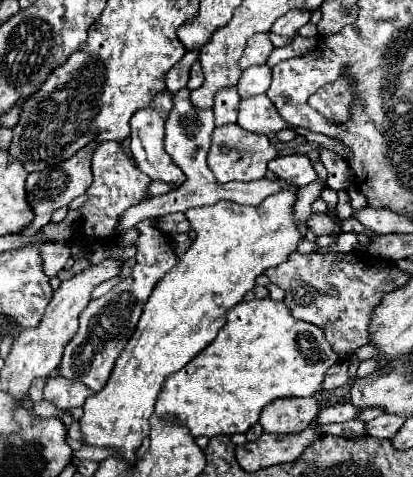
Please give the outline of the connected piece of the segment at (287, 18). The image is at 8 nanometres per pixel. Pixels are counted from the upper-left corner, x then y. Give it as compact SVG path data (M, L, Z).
M293 10L293 12L283 14L283 16L275 22L273 28L271 28L271 32L293 40L293 38L297 36L299 28L305 26L307 22L309 22L309 12L297 12L297 10Z

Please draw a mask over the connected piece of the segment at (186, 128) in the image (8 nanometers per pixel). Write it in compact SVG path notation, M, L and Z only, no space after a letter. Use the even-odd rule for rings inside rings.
M181 88L177 94L173 94L173 110L169 112L169 118L165 120L163 144L165 144L165 152L185 172L187 180L175 192L155 196L151 200L143 200L141 204L129 208L125 212L125 216L121 218L121 228L133 228L143 218L159 218L159 216L165 216L171 212L185 212L193 206L217 204L219 200L231 200L237 204L259 206L269 194L275 194L275 192L291 186L285 180L269 180L269 178L261 178L261 180L253 180L253 182L229 182L223 186L217 184L215 176L207 168L207 152L211 148L211 134L215 128L213 122L215 122L213 110L211 108L197 108L191 102L191 90L189 88Z

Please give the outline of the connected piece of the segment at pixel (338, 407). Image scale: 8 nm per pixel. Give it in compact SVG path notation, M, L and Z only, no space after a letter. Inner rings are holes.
M335 404L335 406L327 406L317 414L317 420L321 420L321 424L331 424L331 422L347 422L347 420L355 420L359 414L357 406L353 404Z

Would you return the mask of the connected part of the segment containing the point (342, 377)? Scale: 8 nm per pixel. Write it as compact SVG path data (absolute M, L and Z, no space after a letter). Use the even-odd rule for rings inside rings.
M339 360L335 362L327 372L325 372L325 380L321 384L323 390L335 390L343 384L347 384L347 362L345 360Z

